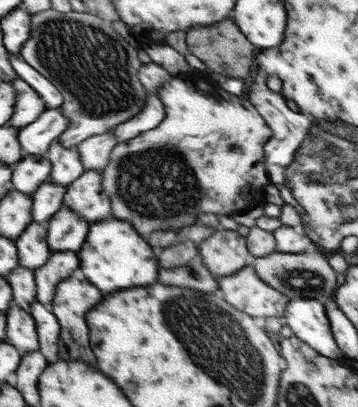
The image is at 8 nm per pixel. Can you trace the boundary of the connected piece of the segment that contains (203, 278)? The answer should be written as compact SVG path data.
M201 255L196 256L186 267L178 269L162 269L162 281L164 285L182 285L192 289L202 289L206 293L219 291L218 277L214 275L204 263Z

